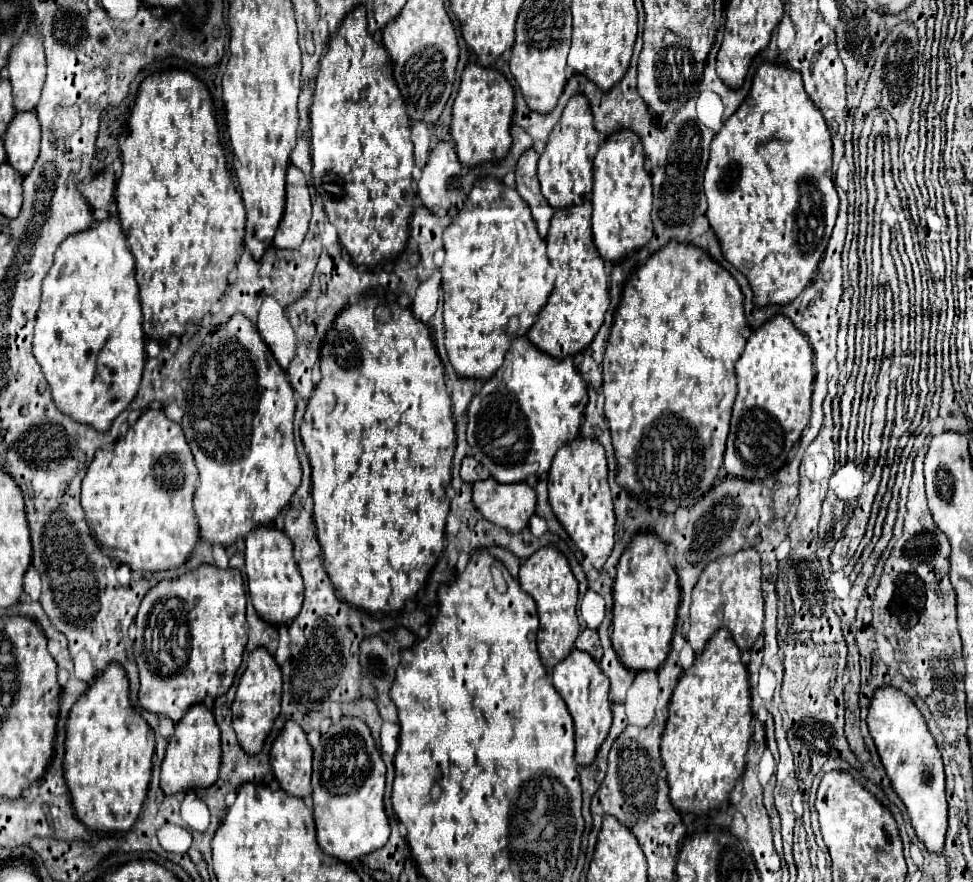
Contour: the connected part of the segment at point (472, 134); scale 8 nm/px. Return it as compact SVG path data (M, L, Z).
M469 64L463 70L461 86L453 102L453 122L451 136L461 164L479 166L483 162L503 160L511 148L511 128L513 122L513 88L503 74L493 68L483 68L479 64Z

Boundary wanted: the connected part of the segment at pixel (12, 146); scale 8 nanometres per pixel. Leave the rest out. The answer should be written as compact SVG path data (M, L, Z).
M35 112L15 114L9 130L5 134L7 162L21 174L27 176L39 156L41 126Z

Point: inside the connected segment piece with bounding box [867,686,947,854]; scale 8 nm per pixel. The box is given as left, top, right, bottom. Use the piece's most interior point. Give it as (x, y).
(908, 751)

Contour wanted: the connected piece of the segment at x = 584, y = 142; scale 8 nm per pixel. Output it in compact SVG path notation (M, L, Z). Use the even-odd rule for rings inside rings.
M573 96L563 110L561 120L555 124L549 142L539 158L539 180L541 192L551 208L569 208L581 198L587 198L593 187L593 161L601 138L593 128L593 114L585 96ZM579 154L579 158L577 158ZM571 178L579 178L579 186L573 186Z

